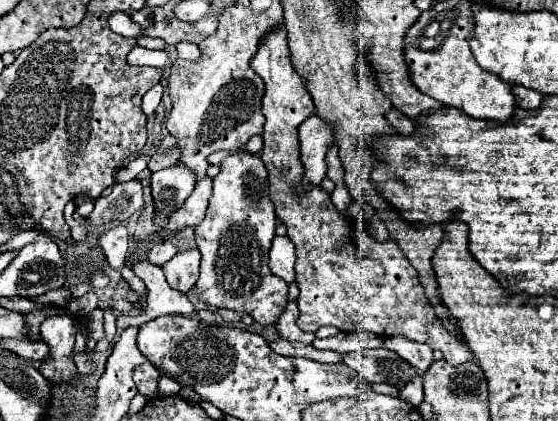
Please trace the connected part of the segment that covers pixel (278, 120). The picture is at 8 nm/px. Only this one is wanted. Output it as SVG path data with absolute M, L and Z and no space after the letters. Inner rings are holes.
M277 28L277 32L271 32L263 42L257 52L257 58L253 58L253 68L255 72L265 80L265 96L263 96L263 114L267 118L265 122L265 132L263 132L263 152L261 160L269 172L269 184L271 184L271 202L275 204L277 218L287 224L287 234L293 240L297 248L297 262L295 262L295 280L299 284L299 320L297 326L303 332L315 332L319 326L335 326L341 332L357 332L355 330L367 330L377 336L395 336L401 334L409 340L429 344L433 350L439 350L443 358L451 366L459 366L465 362L473 362L475 356L469 350L467 340L461 334L459 324L455 324L455 330L449 332L449 328L441 322L441 318L435 314L423 284L419 282L417 270L409 264L401 248L393 238L379 242L369 236L367 230L355 231L352 229L352 222L341 216L341 212L333 206L331 194L323 190L321 186L309 186L307 192L301 196L297 188L303 184L305 168L301 162L301 152L299 152L299 136L297 128L299 124L315 112L315 102L313 96L309 94L305 80L299 76L299 72L293 68L291 58L289 58L289 48L287 48L287 36L285 28ZM349 232L356 239L349 240Z

